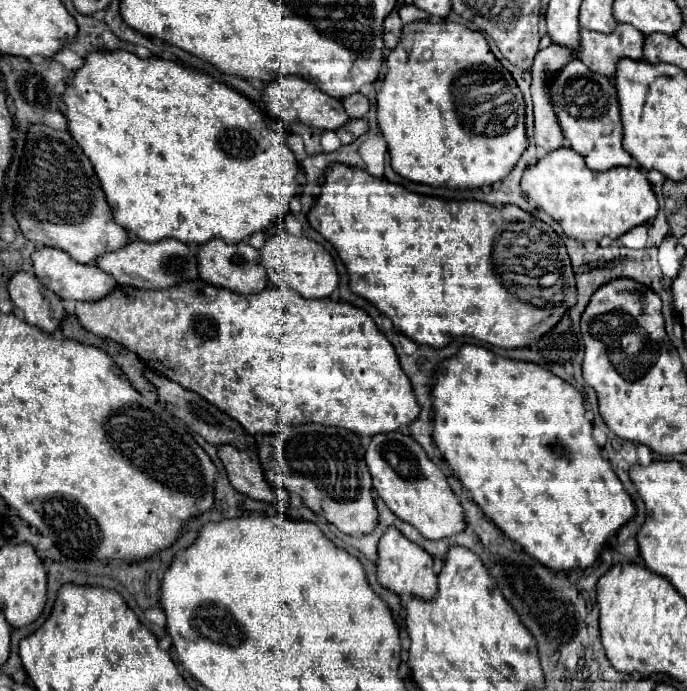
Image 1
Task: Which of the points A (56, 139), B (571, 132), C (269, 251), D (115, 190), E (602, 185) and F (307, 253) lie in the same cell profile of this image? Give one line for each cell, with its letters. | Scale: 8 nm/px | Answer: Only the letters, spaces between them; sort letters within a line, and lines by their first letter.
A
B
C F
D
E

